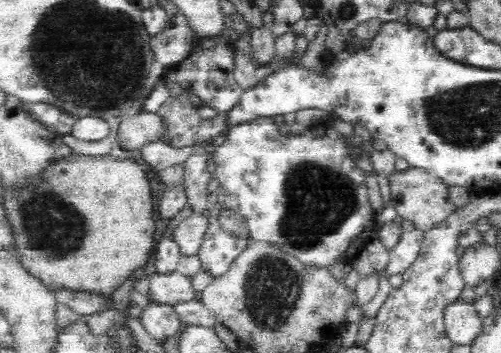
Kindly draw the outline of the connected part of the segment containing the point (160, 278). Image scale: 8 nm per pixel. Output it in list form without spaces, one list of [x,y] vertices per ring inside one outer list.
[[[177,269],[170,273],[155,272],[149,277],[151,297],[158,304],[178,305],[178,303],[196,300],[196,290],[190,281],[191,276]]]

